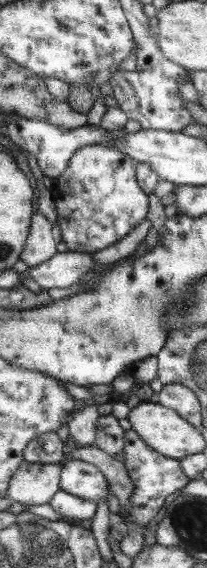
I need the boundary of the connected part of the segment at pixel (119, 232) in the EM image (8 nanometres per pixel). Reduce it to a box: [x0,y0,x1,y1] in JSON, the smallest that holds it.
[50,145,147,254]

